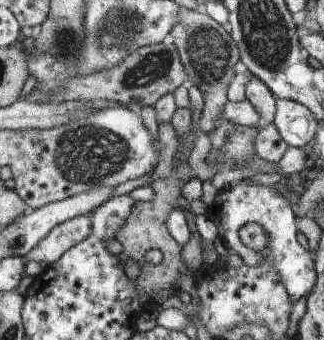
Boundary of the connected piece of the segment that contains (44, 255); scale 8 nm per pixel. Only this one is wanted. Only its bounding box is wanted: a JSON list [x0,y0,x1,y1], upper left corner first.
[24,215,92,264]

